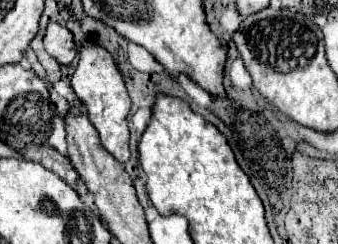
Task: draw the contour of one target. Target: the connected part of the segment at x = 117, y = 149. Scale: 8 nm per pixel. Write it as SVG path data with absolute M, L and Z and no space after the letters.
M86 43L80 49L80 63L72 75L72 89L88 111L88 117L96 131L100 133L102 147L120 163L126 163L130 157L128 151L128 113L130 113L130 97L124 87L124 79L114 65L114 59L108 51L98 47L96 43Z

